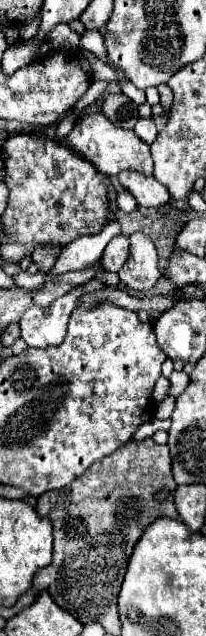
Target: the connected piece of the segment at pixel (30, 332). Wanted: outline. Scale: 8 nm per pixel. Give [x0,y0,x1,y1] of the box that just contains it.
[20,280,104,348]

